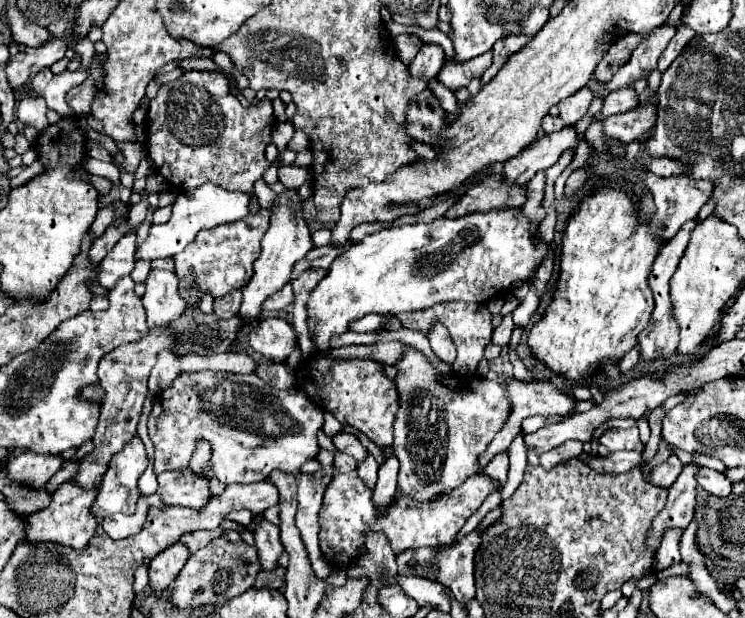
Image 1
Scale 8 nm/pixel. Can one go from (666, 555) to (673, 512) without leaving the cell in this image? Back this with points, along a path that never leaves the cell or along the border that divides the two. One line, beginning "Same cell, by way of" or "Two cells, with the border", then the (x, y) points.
Two cells, with the border (654, 553), (660, 548), (660, 545), (662, 544), (662, 539), (664, 538), (666, 531), (675, 528), (683, 530)

